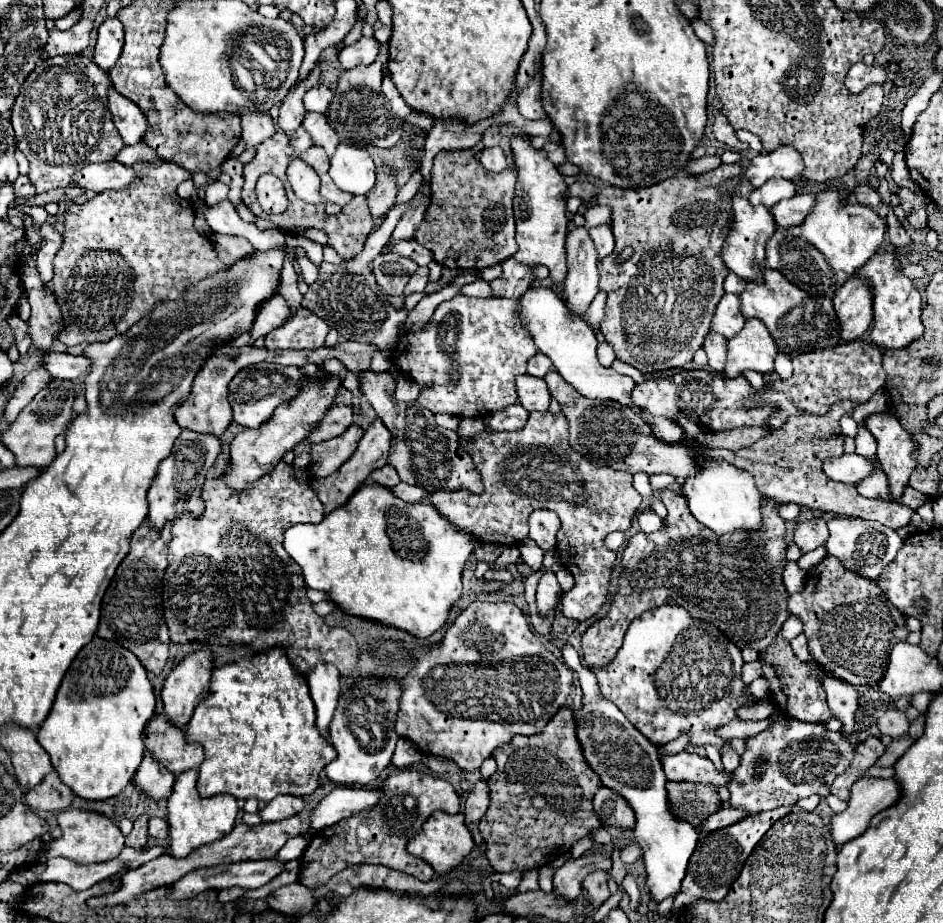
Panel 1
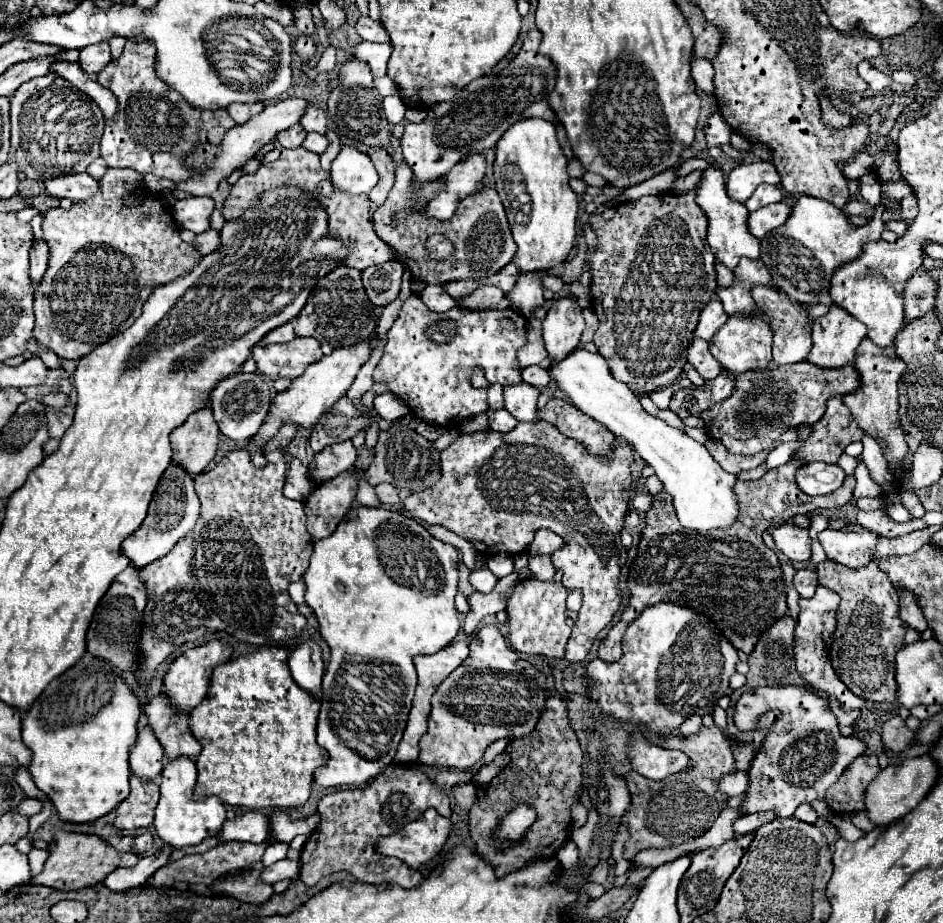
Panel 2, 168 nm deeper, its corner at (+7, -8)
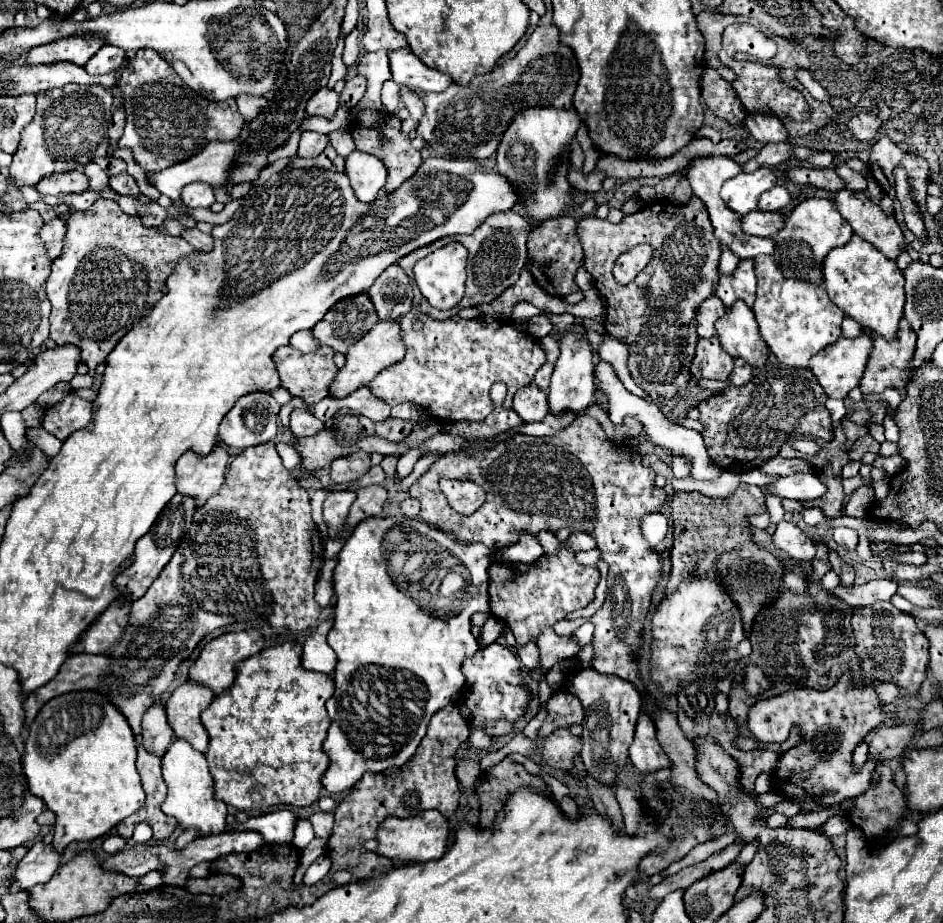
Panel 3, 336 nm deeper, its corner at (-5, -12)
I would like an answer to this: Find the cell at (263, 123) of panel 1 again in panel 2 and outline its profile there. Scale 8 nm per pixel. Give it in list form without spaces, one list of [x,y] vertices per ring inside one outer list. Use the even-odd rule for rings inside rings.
[[[231,103],[231,105],[227,107],[227,113],[231,115],[231,119],[233,119],[237,125],[241,125],[241,123],[249,121],[255,113],[261,113],[263,107],[265,107],[263,103]]]

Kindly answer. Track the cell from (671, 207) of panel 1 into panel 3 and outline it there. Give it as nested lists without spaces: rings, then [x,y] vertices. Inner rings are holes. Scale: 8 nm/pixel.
[[[691,197],[687,205],[675,205],[669,201],[655,201],[643,207],[637,213],[631,213],[621,219],[621,223],[613,225],[607,219],[599,219],[595,215],[583,217],[577,225],[577,235],[581,239],[583,251],[585,251],[585,269],[593,275],[595,287],[605,299],[607,311],[605,311],[605,331],[613,339],[621,339],[629,347],[629,359],[627,367],[633,377],[633,381],[651,397],[673,397],[691,379],[689,367],[695,357],[695,345],[697,345],[697,311],[703,299],[711,297],[715,293],[715,287],[719,283],[719,241],[713,235],[713,225],[709,221],[709,215],[705,211],[703,201],[699,197]],[[641,243],[651,245],[653,257],[645,271],[637,275],[629,285],[619,285],[613,277],[613,265],[617,257]]]

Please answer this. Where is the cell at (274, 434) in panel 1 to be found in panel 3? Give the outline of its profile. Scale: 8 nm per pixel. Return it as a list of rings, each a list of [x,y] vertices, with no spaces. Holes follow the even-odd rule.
[[[379,321],[379,325],[375,325],[371,329],[371,333],[367,333],[363,339],[359,339],[349,351],[347,351],[347,359],[345,365],[337,371],[333,383],[329,385],[329,397],[333,399],[343,399],[349,393],[357,391],[363,385],[369,385],[373,375],[377,375],[379,371],[383,371],[387,365],[393,365],[395,361],[401,361],[405,353],[405,345],[401,341],[399,335],[399,323],[397,321]]]

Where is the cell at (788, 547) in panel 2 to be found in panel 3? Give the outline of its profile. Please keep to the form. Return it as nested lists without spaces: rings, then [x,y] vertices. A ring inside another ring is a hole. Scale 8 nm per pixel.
[[[781,521],[773,535],[773,543],[795,561],[811,561],[815,557],[815,541],[793,523]]]

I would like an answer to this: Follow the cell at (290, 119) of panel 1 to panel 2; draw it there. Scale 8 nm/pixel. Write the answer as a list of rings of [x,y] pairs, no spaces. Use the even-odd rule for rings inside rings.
[[[293,125],[291,129],[279,133],[279,135],[277,135],[277,141],[279,141],[285,149],[295,149],[295,147],[301,147],[301,143],[305,141],[305,135],[307,135],[307,131],[305,131],[301,125]]]

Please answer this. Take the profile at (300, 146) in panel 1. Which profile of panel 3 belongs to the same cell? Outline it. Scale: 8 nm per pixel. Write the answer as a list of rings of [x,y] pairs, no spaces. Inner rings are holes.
[[[337,129],[333,133],[327,135],[329,137],[329,143],[333,145],[333,149],[341,155],[341,157],[347,157],[353,149],[355,149],[355,141],[351,137],[351,129]]]

